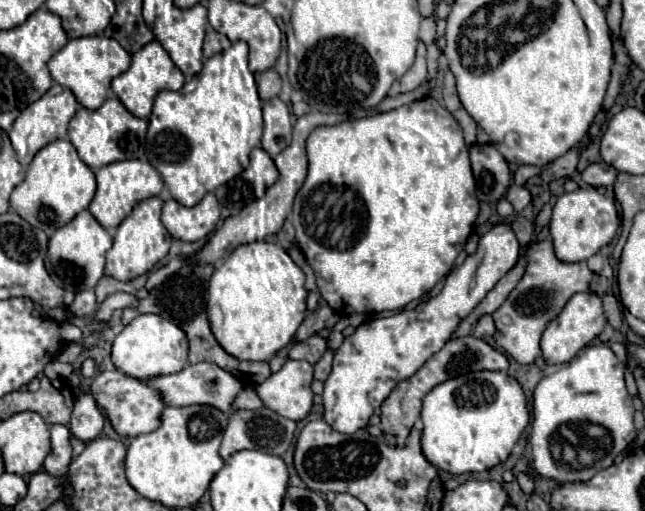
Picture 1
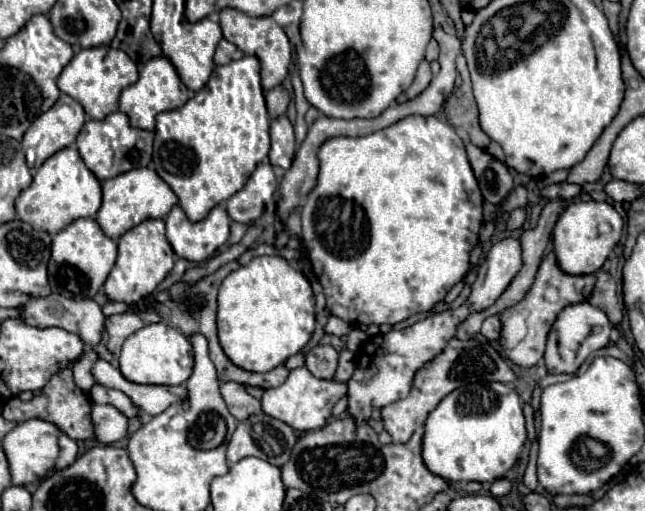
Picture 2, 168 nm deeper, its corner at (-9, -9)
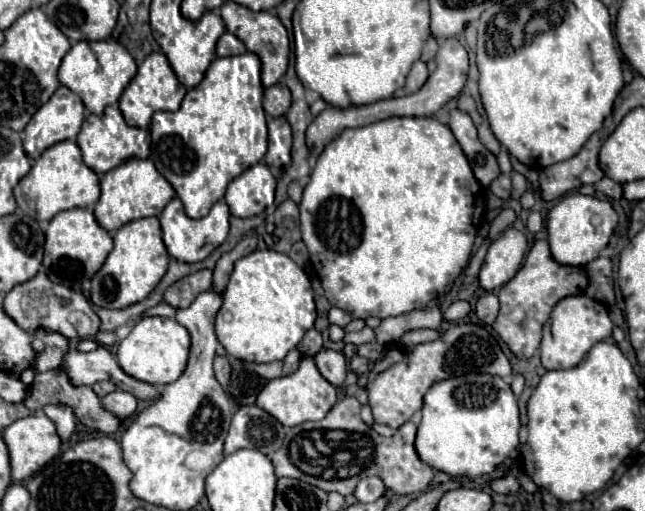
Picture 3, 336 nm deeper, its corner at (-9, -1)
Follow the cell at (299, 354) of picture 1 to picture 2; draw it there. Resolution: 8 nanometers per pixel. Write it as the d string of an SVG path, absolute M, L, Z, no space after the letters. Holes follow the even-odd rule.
M317 345L307 353L305 367L319 379L333 379L337 369L337 351L331 345Z

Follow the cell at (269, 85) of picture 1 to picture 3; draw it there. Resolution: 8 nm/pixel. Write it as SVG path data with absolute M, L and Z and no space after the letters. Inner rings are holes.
M277 83L277 85L265 89L263 109L265 109L267 115L281 117L281 115L287 113L289 105L291 105L291 91L287 89L285 83Z

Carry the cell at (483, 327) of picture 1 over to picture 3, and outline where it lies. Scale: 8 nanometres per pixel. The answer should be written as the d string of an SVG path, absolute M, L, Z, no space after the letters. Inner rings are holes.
M485 293L483 297L479 297L479 301L475 305L475 313L477 313L477 317L483 323L491 325L497 319L497 315L499 315L499 301L497 301L497 297L493 293Z

